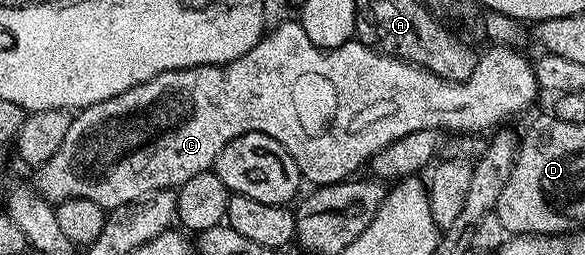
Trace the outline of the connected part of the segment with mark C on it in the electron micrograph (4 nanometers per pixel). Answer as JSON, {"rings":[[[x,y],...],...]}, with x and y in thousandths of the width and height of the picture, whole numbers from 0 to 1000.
{"rings":[[[491,75],[450,137],[434,173],[431,200],[414,208],[410,231],[397,231],[381,255],[344,255],[342,263],[285,278],[285,286],[267,294],[191,388],[173,396],[138,431],[121,471],[116,529],[109,529],[103,576],[96,588],[96,608],[89,608],[89,624],[82,624],[60,675],[65,682],[55,702],[55,725],[67,769],[77,773],[87,796],[115,788],[116,780],[157,780],[157,796],[171,796],[171,812],[178,824],[202,820],[207,804],[219,804],[239,784],[246,761],[260,749],[274,749],[275,741],[303,745],[304,729],[321,718],[321,702],[328,702],[328,686],[354,675],[364,651],[366,627],[376,608],[376,592],[383,592],[383,576],[390,576],[390,561],[397,561],[397,545],[403,545],[419,522],[450,522],[465,545],[472,545],[472,561],[479,561],[479,576],[485,576],[485,592],[492,592],[492,608],[499,608],[509,675],[525,714],[532,710],[532,729],[573,725],[576,710],[603,698],[610,682],[605,675],[624,631],[627,643],[651,584],[663,576],[677,545],[691,545],[691,529],[704,529],[704,514],[732,514],[733,506],[761,514],[761,506],[769,506],[762,514],[774,514],[783,529],[817,529],[826,518],[822,506],[839,502],[838,510],[843,510],[848,498],[843,498],[843,490],[851,486],[863,459],[875,459],[903,424],[911,404],[913,376],[921,376],[923,353],[908,243],[904,235],[897,239],[884,208],[885,200],[879,184],[838,184],[831,212],[826,204],[819,220],[814,278],[807,278],[807,294],[800,294],[790,318],[764,318],[761,302],[738,294],[730,271],[720,271],[716,255],[704,255],[699,239],[687,235],[685,224],[667,224],[662,208],[648,208],[644,192],[632,176],[622,176],[610,153],[600,153],[595,169],[588,169],[573,192],[549,192],[540,184],[540,169],[533,169],[533,153],[526,153],[526,137],[520,137],[515,78]]]}

